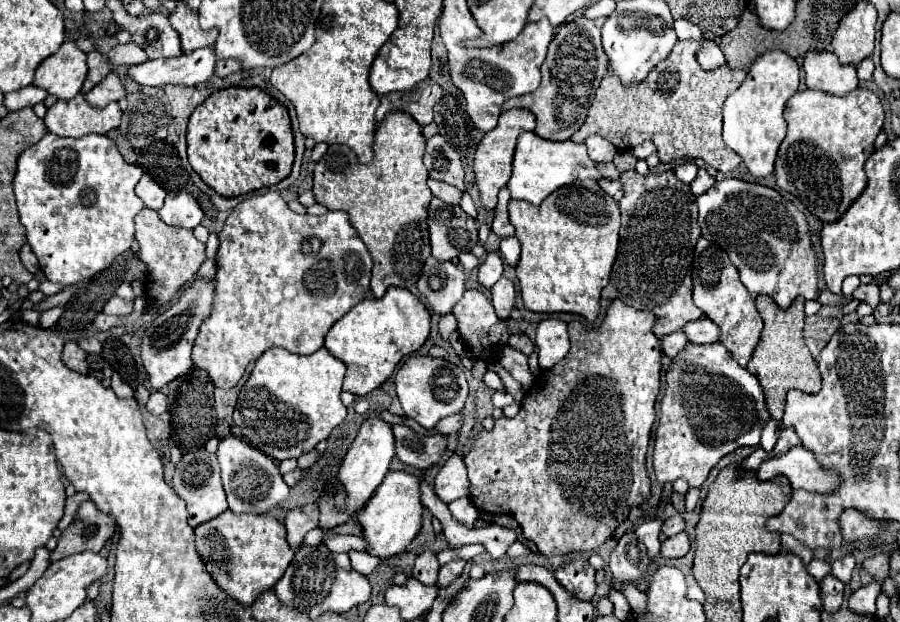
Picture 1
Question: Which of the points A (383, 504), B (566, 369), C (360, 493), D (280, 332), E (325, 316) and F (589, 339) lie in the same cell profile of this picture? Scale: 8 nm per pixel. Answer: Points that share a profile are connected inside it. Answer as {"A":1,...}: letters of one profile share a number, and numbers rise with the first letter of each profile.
{"A":1,"B":2,"C":3,"D":4,"E":4,"F":2}

